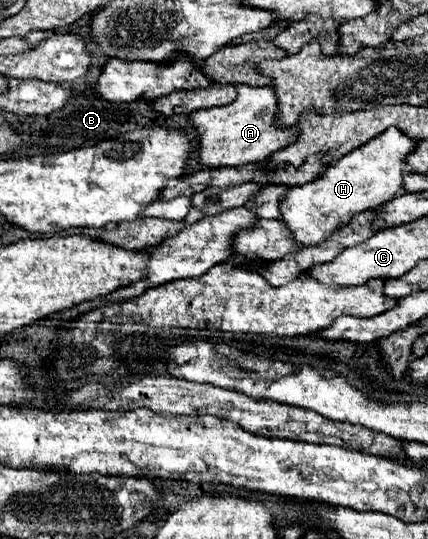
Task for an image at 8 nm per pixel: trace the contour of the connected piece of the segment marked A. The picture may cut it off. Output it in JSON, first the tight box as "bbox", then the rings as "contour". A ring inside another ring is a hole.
{"bbox":[187,86,295,168],"contour":[[[239,86],[237,98],[219,108],[197,110],[187,116],[191,126],[199,132],[199,162],[205,168],[221,168],[221,166],[245,166],[245,164],[259,164],[277,152],[295,142],[293,128],[275,128],[273,120],[277,114],[277,100],[275,90],[271,86],[249,88]]]}

